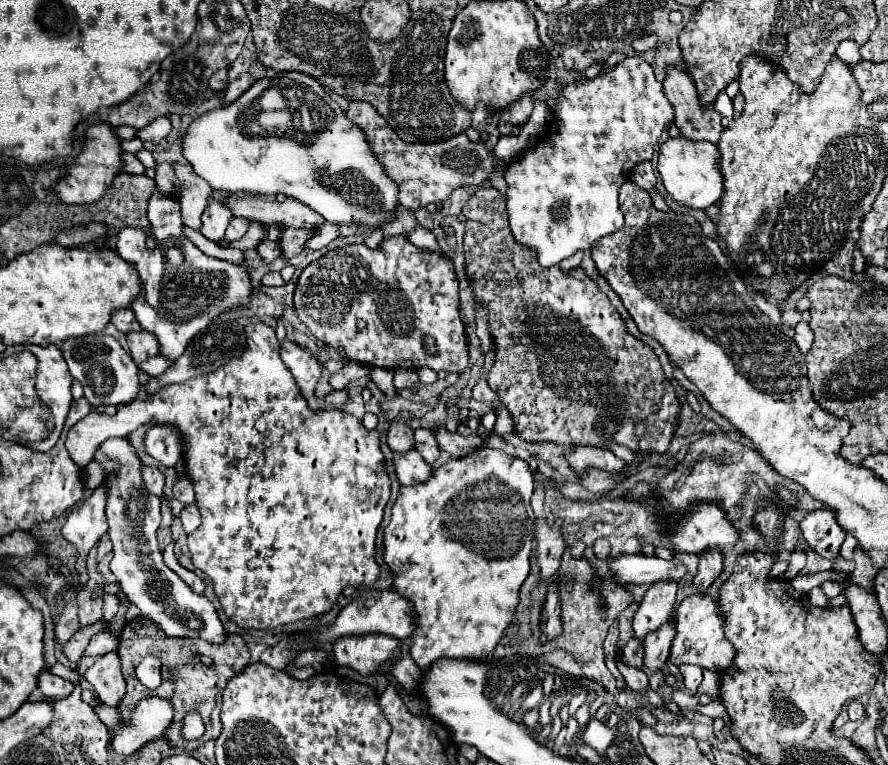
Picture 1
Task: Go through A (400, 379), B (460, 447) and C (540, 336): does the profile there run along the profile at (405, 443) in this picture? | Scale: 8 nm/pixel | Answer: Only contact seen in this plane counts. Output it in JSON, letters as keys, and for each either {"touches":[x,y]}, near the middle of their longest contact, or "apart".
{"A":"apart","B":"apart","C":"apart"}

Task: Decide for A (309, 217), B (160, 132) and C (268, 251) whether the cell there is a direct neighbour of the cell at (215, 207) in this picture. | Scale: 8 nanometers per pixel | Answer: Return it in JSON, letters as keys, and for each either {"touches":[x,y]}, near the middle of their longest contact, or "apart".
{"A":{"touches":[228,208]},"B":"apart","C":"apart"}

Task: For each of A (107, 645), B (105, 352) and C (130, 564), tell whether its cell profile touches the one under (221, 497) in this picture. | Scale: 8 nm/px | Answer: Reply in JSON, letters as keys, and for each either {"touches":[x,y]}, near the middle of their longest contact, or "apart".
{"A":"apart","B":{"touches":[138,390]},"C":{"touches":[99,445]}}

